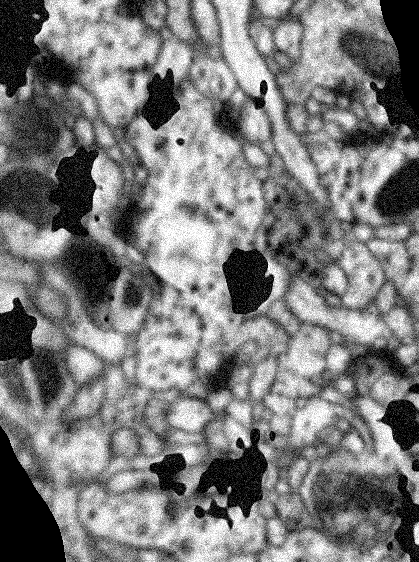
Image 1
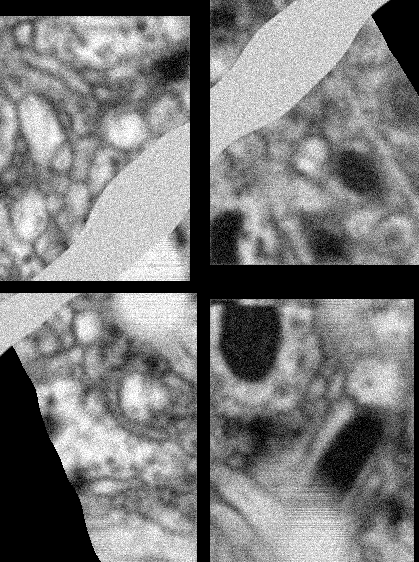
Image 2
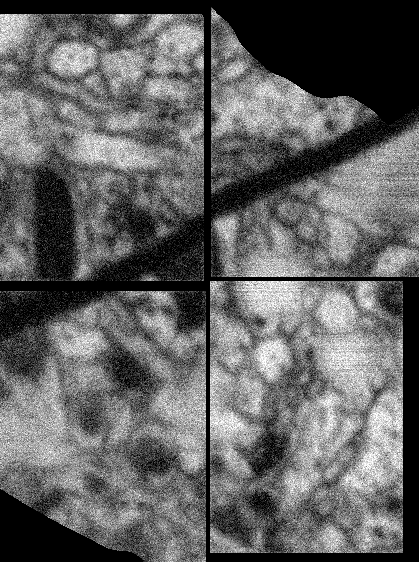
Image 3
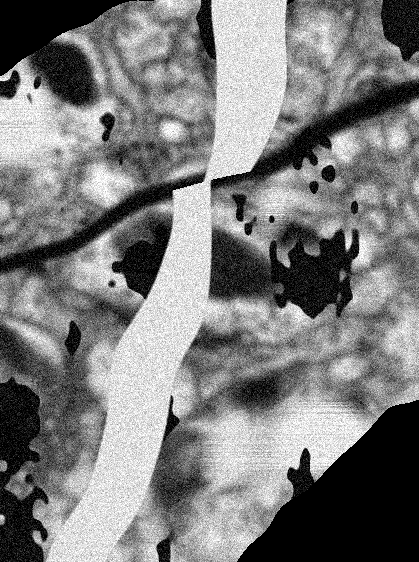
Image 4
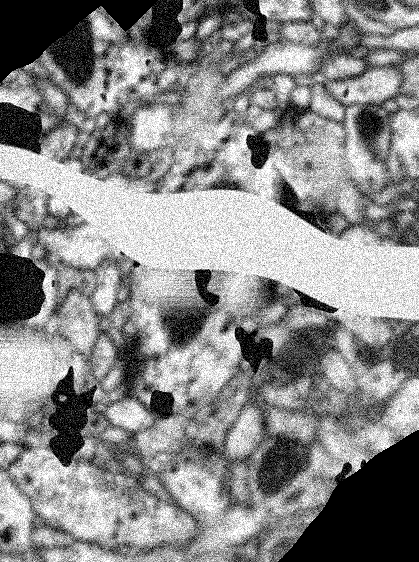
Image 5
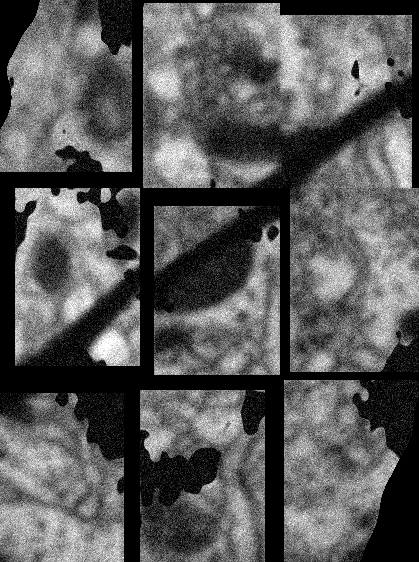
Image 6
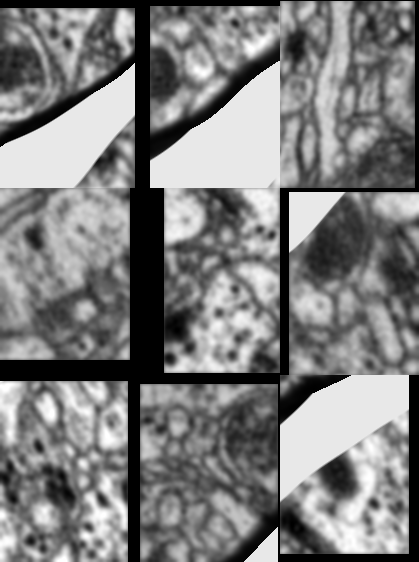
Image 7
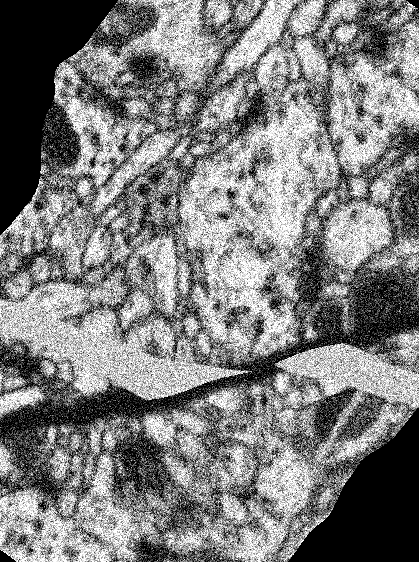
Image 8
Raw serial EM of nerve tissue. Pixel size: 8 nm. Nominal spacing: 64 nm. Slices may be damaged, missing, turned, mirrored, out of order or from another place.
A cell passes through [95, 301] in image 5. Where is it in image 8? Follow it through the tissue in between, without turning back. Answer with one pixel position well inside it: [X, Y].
[156, 267]

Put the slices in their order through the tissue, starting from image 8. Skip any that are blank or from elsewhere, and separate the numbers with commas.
8, 1, 7, 5, 4, 6, 2, 3

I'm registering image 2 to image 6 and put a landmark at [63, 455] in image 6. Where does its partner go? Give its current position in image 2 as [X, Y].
[86, 62]

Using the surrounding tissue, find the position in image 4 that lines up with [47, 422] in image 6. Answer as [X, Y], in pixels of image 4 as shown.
[417, 232]

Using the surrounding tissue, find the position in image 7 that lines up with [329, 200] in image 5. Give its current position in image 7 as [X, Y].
[238, 220]

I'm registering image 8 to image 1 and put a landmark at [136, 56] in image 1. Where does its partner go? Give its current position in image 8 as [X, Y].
[351, 91]

